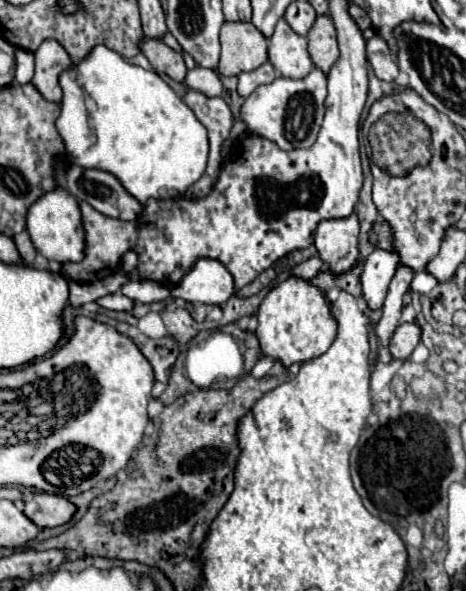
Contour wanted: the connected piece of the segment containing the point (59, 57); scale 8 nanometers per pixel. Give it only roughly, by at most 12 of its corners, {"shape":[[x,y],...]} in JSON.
{"shape":[[55,39],[35,51],[31,83],[47,101],[61,101],[59,73],[73,67]]}

